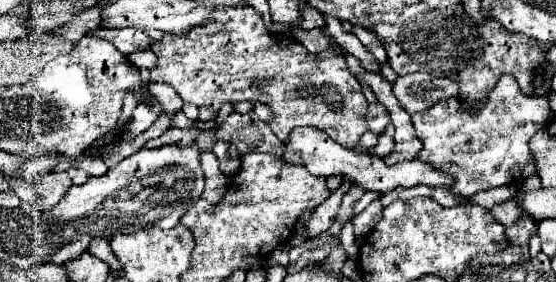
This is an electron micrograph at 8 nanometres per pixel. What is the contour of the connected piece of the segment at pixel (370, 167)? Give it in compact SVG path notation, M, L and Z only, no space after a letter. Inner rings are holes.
M294 128L292 136L288 136L288 140L282 146L284 146L284 154L282 154L284 162L304 166L304 168L308 168L308 172L312 172L316 176L330 176L330 174L348 176L354 184L362 186L364 190L378 190L384 194L396 186L412 188L418 184L426 184L426 186L436 188L436 186L452 184L452 176L446 176L446 174L434 170L430 164L424 164L420 160L408 160L408 162L400 162L396 166L386 166L378 156L368 156L368 154L360 154L360 152L342 148L330 136L324 136L324 132L320 132L318 128Z

